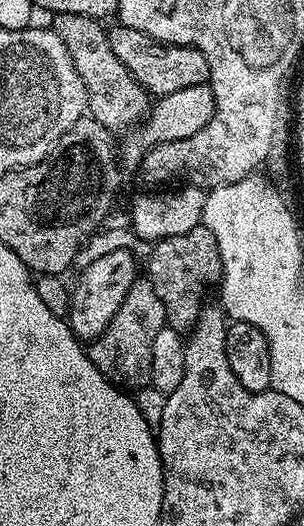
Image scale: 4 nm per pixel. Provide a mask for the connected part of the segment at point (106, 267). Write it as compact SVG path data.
M131 250L109 252L106 256L99 257L89 267L79 271L80 279L76 286L71 287L72 309L66 319L72 333L80 339L81 343L91 344L106 328L110 328L110 320L114 320L114 312L122 308L122 300L126 300L126 292L137 280L136 271L138 258Z

